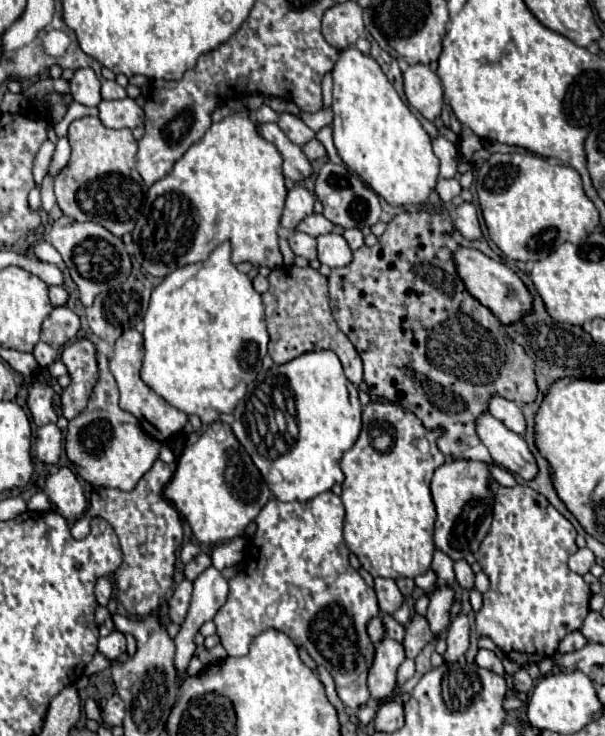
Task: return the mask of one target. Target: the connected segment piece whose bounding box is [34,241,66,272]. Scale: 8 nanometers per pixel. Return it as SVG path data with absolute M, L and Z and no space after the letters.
M38 241L36 247L34 247L34 251L36 251L38 259L42 259L42 262L56 265L62 272L65 271L66 265L64 261L62 261L60 253L56 253L56 249L54 249L50 243Z

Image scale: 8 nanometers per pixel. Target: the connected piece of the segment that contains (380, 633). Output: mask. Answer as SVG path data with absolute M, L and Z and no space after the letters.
M374 617L368 623L368 635L370 635L370 639L372 639L374 645L378 645L382 641L382 637L384 637L384 623L382 623L380 617Z

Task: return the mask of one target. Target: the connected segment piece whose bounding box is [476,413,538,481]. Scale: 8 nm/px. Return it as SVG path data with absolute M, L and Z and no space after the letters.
M482 413L478 417L476 431L496 465L502 465L510 473L518 473L524 481L530 481L538 475L538 463L522 435L506 429L490 413Z

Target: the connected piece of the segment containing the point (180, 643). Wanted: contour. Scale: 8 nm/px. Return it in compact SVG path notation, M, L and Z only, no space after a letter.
M208 567L196 581L194 581L194 593L192 603L188 609L188 617L182 623L180 633L176 635L176 669L182 675L188 667L188 661L192 659L196 645L194 635L202 627L202 623L214 619L216 611L224 605L228 597L228 579L222 577L222 573L216 567Z

